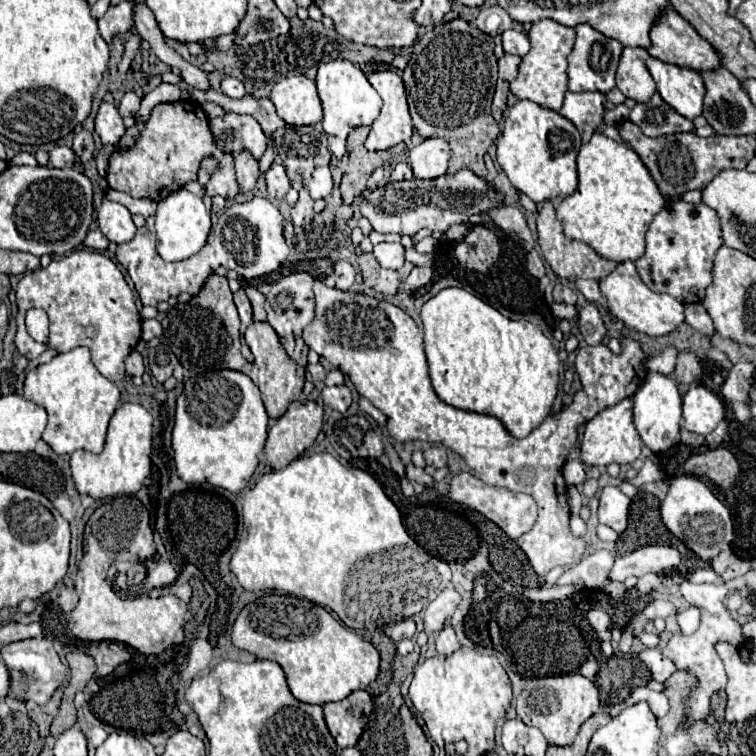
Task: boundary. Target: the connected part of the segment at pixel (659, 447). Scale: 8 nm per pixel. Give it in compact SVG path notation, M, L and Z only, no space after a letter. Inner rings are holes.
M649 372L641 388L633 396L635 408L635 428L645 442L647 448L651 448L655 454L669 450L679 442L679 420L681 420L681 394L677 388L677 382L669 376L661 376L657 372Z

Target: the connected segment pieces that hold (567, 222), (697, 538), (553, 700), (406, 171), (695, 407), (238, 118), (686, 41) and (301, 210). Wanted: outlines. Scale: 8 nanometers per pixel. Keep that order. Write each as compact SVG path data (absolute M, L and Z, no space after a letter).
M595 132L593 138L581 146L577 156L577 170L579 170L579 186L573 194L565 196L563 202L557 208L557 218L563 226L563 234L571 240L583 242L589 248L593 248L601 258L605 260L637 260L645 254L645 232L661 208L665 208L665 198L661 196L653 176L649 176L649 170L645 164L641 164L641 158L633 148L619 144L611 138L607 138L601 132Z
M679 476L673 480L661 502L661 520L701 560L713 560L721 550L729 550L734 540L732 516L727 506L695 476Z
M516 672L507 673L511 680L514 706L517 716L527 724L535 726L543 732L549 744L555 746L569 746L573 744L579 726L601 710L599 704L599 690L593 680L585 678L576 672L567 674L545 676L545 678L523 678Z
M399 162L395 168L393 168L393 174L391 174L393 180L411 180L413 178L413 172L409 168L407 162Z
M695 384L683 396L683 420L681 426L689 432L709 434L725 418L725 408L719 396L715 396L703 384Z
M225 114L223 118L211 120L211 130L215 136L215 142L221 150L237 154L239 150L253 152L255 158L261 158L267 146L267 138L259 126L259 122L253 116L241 116L241 114Z
M667 6L663 10L659 22L653 26L651 42L653 42L653 46L649 48L649 54L663 60L663 62L683 66L683 68L693 68L699 74L717 70L721 66L721 56L717 56L717 50L705 38L701 38L697 34L697 30L685 18L681 18L671 6Z
M303 188L301 192L299 192L299 200L297 200L297 204L291 208L291 216L293 216L293 226L295 228L305 228L305 226L309 226L311 224L311 220L313 220L313 198L309 196L309 190L307 188Z

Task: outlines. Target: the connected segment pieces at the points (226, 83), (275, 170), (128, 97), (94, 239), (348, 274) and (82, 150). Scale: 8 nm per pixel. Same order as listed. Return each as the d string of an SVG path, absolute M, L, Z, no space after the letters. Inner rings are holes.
M225 76L225 80L221 82L221 90L223 90L223 94L227 94L231 98L243 98L245 96L243 82L233 78L233 76Z
M273 164L267 170L267 192L269 192L269 196L281 200L281 198L285 198L289 188L291 188L291 182L285 174L285 168L281 164Z
M127 92L123 98L121 98L121 104L119 104L119 114L121 116L135 116L137 110L139 110L139 96L135 92Z
M91 230L91 232L87 234L87 238L85 238L85 246L87 246L87 248L93 248L93 250L103 252L103 250L107 250L109 240L103 236L103 232L101 232L101 230Z
M341 260L335 264L335 276L337 276L337 288L339 290L349 290L355 280L355 270L349 262Z
M83 128L83 130L79 130L75 134L75 138L73 138L73 150L81 158L83 164L87 164L89 160L93 160L93 152L95 152L95 146L93 144L95 142L93 142L93 136L91 136L89 130Z

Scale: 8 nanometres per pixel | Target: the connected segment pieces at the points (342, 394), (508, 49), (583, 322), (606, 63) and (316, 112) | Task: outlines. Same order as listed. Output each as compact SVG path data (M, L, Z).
M325 386L321 392L321 400L325 406L344 413L351 406L353 398L347 386Z
M505 30L503 32L503 48L505 54L517 54L517 56L525 56L529 52L529 40L525 34L515 32L515 30Z
M587 304L587 306L581 308L581 312L579 312L579 330L581 330L581 334L583 334L583 338L589 346L595 346L595 344L603 342L607 330L603 326L601 314L595 308L595 304Z
M579 24L577 28L575 48L569 56L569 90L583 92L583 90L597 90L597 92L611 92L615 88L615 70L623 52L621 42L603 36L589 24Z
M303 74L287 76L277 82L269 98L275 104L279 118L283 118L291 126L309 126L321 122L323 118L315 82L305 78Z

